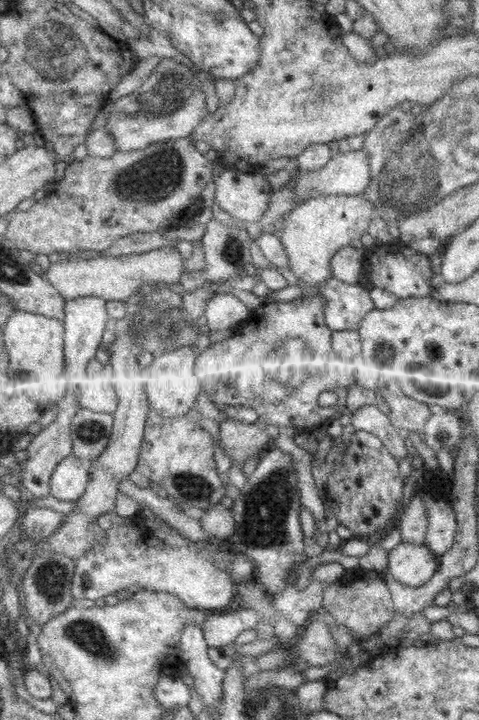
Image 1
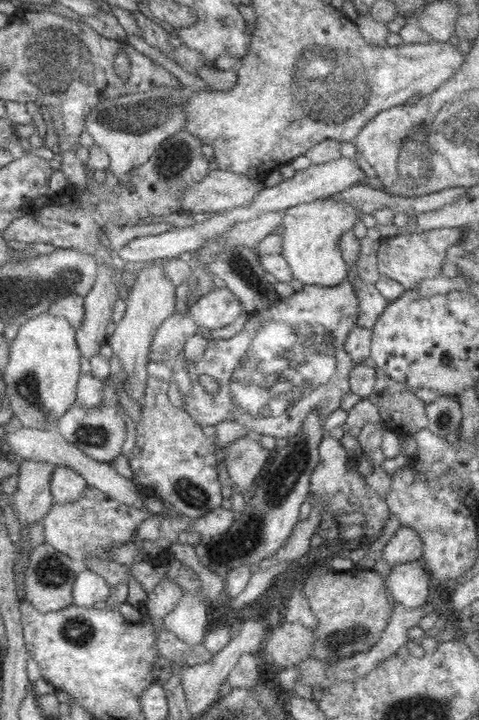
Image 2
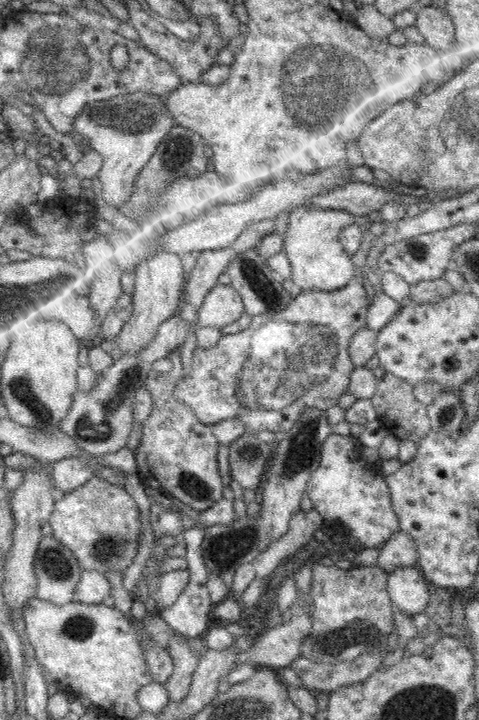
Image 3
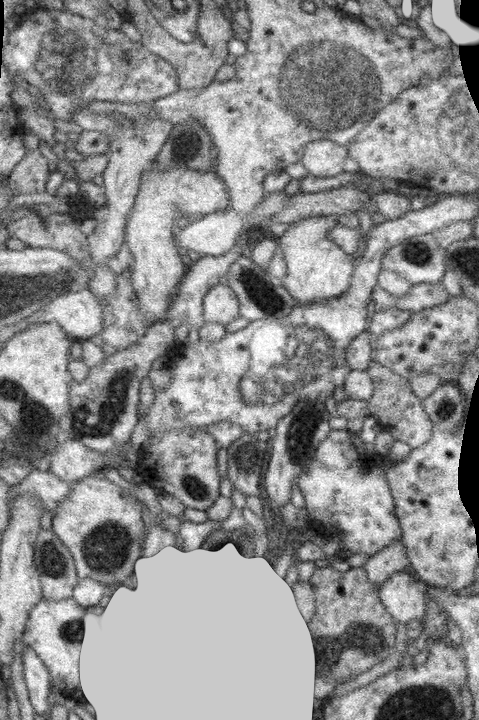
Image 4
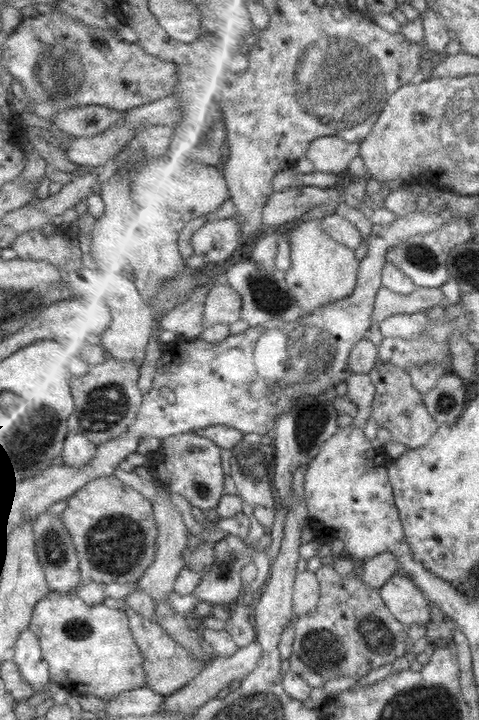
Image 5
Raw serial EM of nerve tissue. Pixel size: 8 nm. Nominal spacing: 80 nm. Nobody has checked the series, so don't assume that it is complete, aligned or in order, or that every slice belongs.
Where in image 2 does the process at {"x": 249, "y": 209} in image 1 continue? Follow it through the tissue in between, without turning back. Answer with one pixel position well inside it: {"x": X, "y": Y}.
{"x": 220, "y": 191}

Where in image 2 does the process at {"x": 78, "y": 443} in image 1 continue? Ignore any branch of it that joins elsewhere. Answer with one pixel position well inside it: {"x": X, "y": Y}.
{"x": 101, "y": 433}

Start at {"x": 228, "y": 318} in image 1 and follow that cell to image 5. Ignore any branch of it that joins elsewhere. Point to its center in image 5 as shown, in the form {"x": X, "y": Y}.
{"x": 221, "y": 306}

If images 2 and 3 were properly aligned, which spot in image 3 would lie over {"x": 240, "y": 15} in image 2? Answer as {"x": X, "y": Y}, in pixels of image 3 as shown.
{"x": 234, "y": 14}

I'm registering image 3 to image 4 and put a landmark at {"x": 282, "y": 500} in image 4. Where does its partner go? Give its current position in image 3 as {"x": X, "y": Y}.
{"x": 289, "y": 502}

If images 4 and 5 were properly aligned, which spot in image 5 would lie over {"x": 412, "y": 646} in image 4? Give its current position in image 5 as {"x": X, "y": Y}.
{"x": 415, "y": 642}

